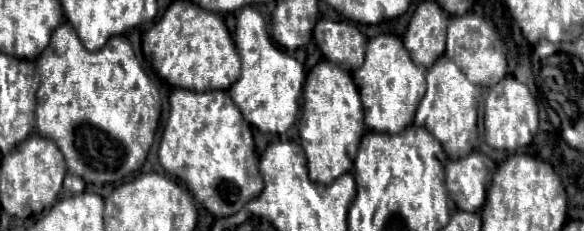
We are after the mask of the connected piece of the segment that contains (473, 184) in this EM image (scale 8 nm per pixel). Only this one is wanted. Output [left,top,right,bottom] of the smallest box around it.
[446,152,496,212]

